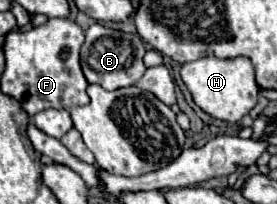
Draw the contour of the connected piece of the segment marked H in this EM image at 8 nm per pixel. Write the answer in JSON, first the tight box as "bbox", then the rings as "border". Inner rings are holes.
{"bbox":[180,56,258,122],"border":[[[204,56],[200,60],[182,64],[180,76],[184,84],[188,86],[194,102],[208,112],[214,118],[226,120],[226,122],[238,122],[242,116],[246,116],[258,102],[258,84],[254,80],[254,66],[250,58],[236,56],[236,58],[216,58],[216,56]]]}

